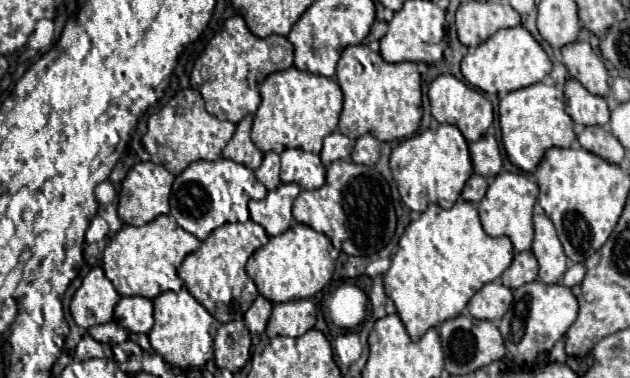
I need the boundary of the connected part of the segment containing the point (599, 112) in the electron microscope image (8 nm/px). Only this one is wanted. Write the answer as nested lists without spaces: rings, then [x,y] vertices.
[[[575,78],[565,82],[565,96],[567,96],[567,114],[583,124],[607,124],[609,122],[609,104],[603,96],[591,94],[583,84]]]

